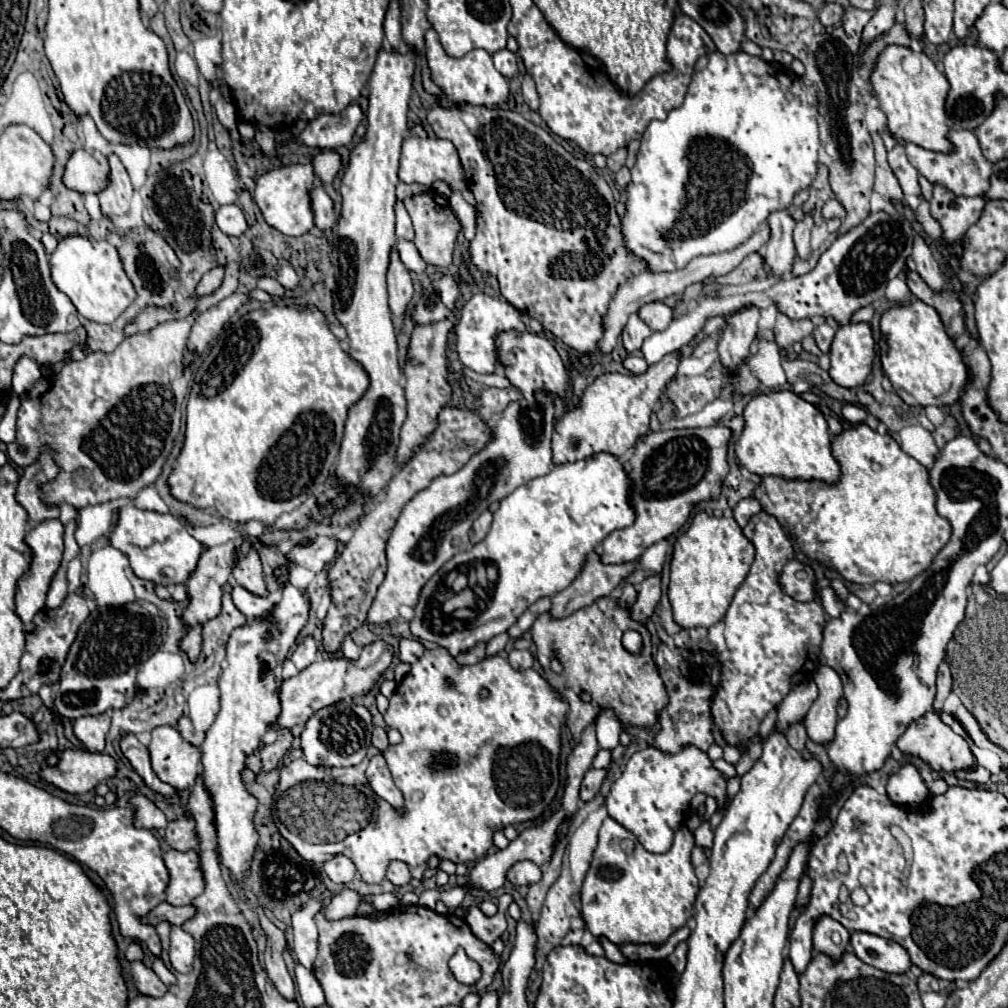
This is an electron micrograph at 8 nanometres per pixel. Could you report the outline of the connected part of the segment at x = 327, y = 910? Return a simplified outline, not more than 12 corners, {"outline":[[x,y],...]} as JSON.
{"outline":[[342,889],[322,909],[326,919],[354,915],[360,895]]}

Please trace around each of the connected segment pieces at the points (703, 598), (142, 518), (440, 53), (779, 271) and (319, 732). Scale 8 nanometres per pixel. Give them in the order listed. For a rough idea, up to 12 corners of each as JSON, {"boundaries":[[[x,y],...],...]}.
{"boundaries":[[[700,511],[676,539],[674,621],[710,627],[748,575],[734,517]],[[118,509],[108,541],[136,577],[188,581],[202,543],[170,513]],[[430,27],[424,57],[452,103],[496,107],[508,79],[490,53],[448,57]],[[788,209],[766,219],[770,239],[766,265],[774,275],[786,275],[796,257]],[[352,699],[322,707],[304,723],[304,759],[358,765],[374,723]]]}

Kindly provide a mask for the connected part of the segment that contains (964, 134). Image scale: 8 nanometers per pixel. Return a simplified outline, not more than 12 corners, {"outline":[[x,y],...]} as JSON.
{"outline":[[950,129],[952,151],[904,143],[932,185],[960,197],[984,195],[992,163],[974,131]]}

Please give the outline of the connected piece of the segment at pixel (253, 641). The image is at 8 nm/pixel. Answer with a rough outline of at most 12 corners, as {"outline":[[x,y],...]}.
{"outline":[[274,569],[270,619],[236,627],[200,747],[218,853],[236,881],[258,843],[240,771],[280,713],[310,599]]}

